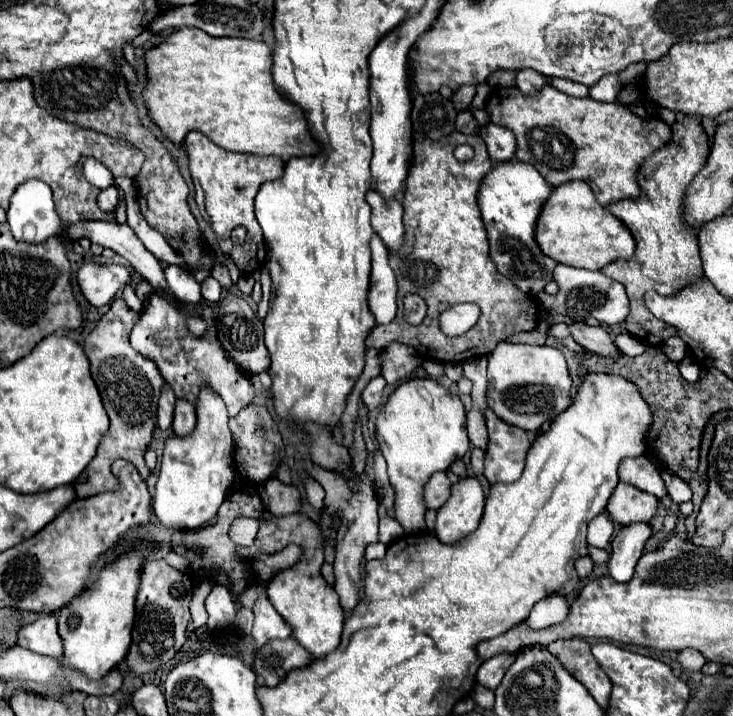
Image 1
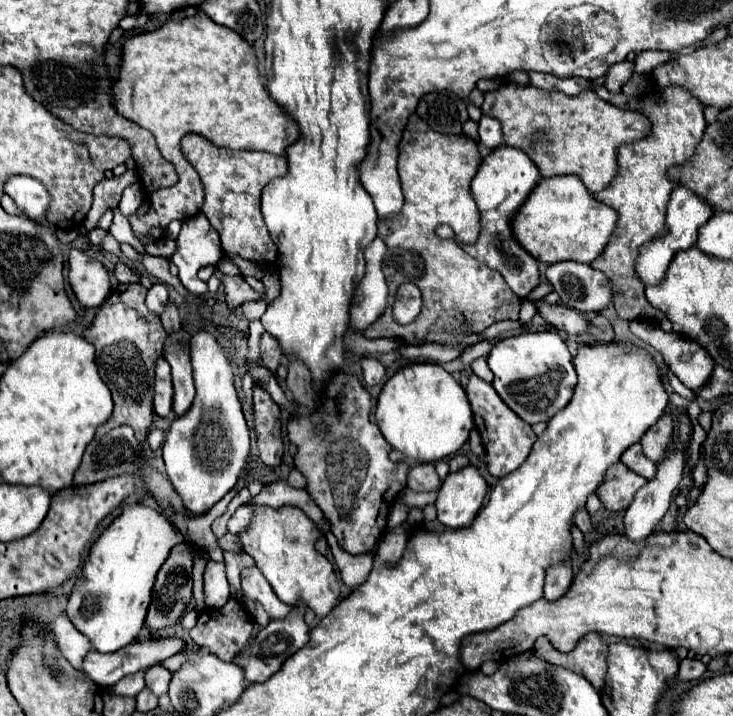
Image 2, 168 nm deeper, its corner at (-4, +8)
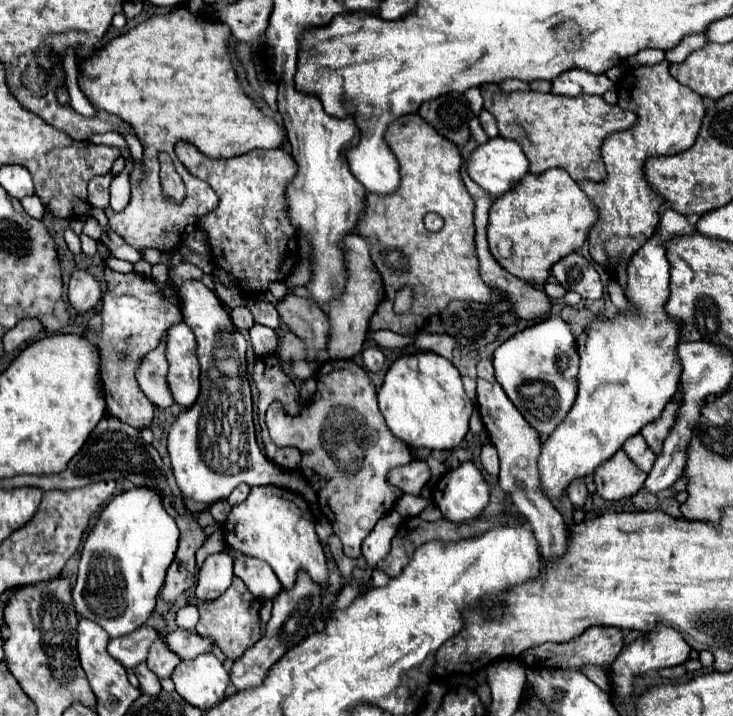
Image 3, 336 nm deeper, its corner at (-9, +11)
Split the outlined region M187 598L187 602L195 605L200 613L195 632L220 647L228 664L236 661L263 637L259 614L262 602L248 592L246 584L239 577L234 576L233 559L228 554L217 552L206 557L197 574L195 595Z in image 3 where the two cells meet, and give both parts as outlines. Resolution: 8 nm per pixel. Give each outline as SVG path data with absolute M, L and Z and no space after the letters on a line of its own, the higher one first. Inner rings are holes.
M217 552L206 557L197 574L195 596L200 601L214 601L228 590L235 578L233 559L224 553Z
M235 577L228 590L214 601L200 601L195 595L187 598L187 602L195 605L200 613L195 632L220 647L228 664L236 661L246 649L263 637L263 625L259 614L262 602L248 592L246 584L239 577Z

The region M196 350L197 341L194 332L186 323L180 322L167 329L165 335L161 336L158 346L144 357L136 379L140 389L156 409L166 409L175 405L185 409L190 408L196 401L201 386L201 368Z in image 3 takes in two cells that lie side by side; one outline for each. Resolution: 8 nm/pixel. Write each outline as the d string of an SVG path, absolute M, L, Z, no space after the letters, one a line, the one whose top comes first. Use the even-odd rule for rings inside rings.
M180 322L167 329L166 358L169 363L168 385L172 390L174 402L180 409L190 408L199 395L201 386L201 368L197 359L197 341L192 329L186 323Z
M167 334L161 336L158 346L147 353L139 367L136 379L139 387L155 408L166 409L175 406L171 387L168 385L169 363L166 358Z

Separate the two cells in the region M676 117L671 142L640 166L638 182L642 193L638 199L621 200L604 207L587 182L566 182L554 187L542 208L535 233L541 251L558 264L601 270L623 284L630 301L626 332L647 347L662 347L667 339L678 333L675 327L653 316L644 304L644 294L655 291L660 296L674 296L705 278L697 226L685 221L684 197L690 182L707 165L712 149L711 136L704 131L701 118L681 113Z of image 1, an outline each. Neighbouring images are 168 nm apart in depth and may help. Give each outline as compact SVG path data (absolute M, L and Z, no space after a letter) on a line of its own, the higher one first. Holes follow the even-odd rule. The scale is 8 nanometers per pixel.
M681 113L676 117L671 142L646 158L640 166L638 182L641 196L614 202L608 207L611 214L629 228L635 238L636 248L629 260L615 260L603 266L601 272L623 284L630 301L630 312L625 319L626 332L647 347L662 347L667 339L678 336L678 333L675 327L653 316L644 304L644 294L655 291L660 296L674 296L683 288L705 278L697 226L685 221L684 197L690 182L707 165L712 149L711 136L704 131L701 118Z
M584 181L566 182L554 187L539 216L535 237L546 256L558 264L601 270L615 260L629 260L635 251L636 242L631 231L608 207L601 206L591 186Z

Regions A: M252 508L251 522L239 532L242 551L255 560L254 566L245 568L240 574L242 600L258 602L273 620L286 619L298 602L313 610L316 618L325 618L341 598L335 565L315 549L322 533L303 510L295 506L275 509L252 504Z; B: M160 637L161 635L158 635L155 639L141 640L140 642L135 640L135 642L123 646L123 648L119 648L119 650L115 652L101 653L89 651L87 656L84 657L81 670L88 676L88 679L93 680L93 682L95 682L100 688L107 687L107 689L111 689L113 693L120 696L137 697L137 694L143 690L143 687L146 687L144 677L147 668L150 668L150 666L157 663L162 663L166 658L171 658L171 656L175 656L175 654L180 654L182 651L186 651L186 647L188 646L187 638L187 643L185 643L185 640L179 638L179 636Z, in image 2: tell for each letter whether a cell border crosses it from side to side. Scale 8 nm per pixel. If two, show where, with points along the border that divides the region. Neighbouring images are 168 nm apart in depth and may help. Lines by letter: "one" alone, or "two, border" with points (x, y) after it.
A: two, border (256, 565), (274, 593), (282, 601), (292, 606)
B: two, border (144, 671), (128, 673), (109, 688)

